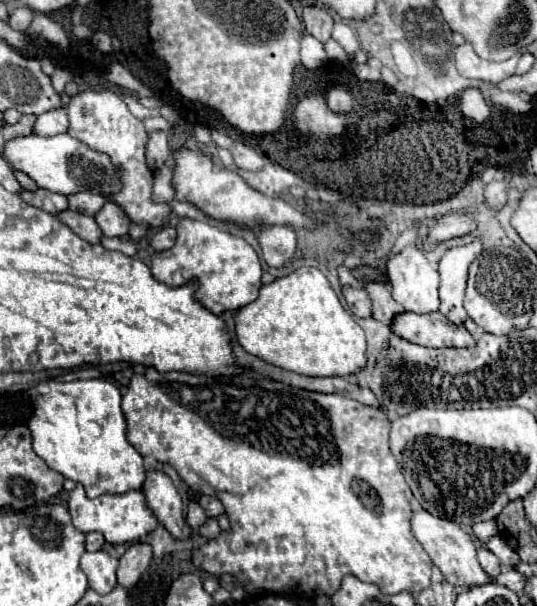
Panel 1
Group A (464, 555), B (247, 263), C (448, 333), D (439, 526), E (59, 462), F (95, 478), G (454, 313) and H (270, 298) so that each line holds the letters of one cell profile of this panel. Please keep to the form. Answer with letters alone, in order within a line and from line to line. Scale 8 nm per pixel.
A D
B
C
E F
G
H

